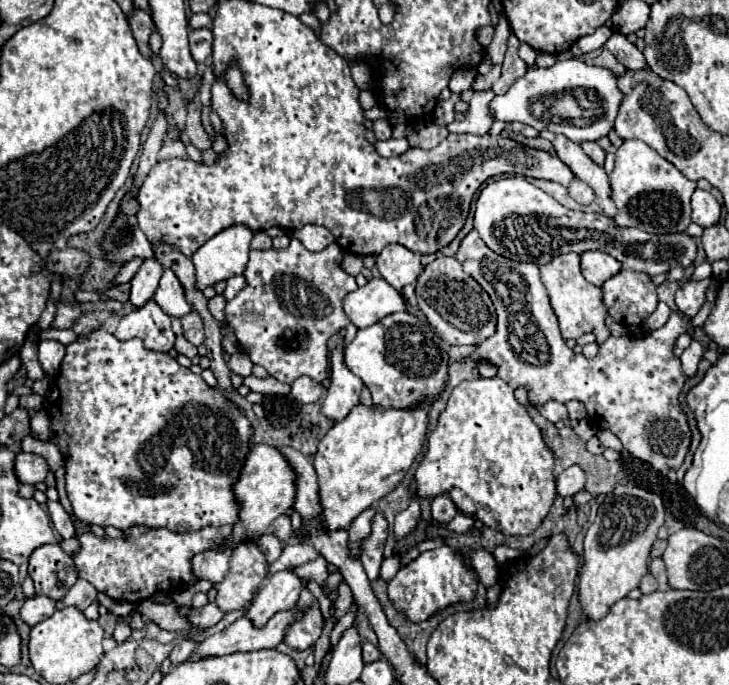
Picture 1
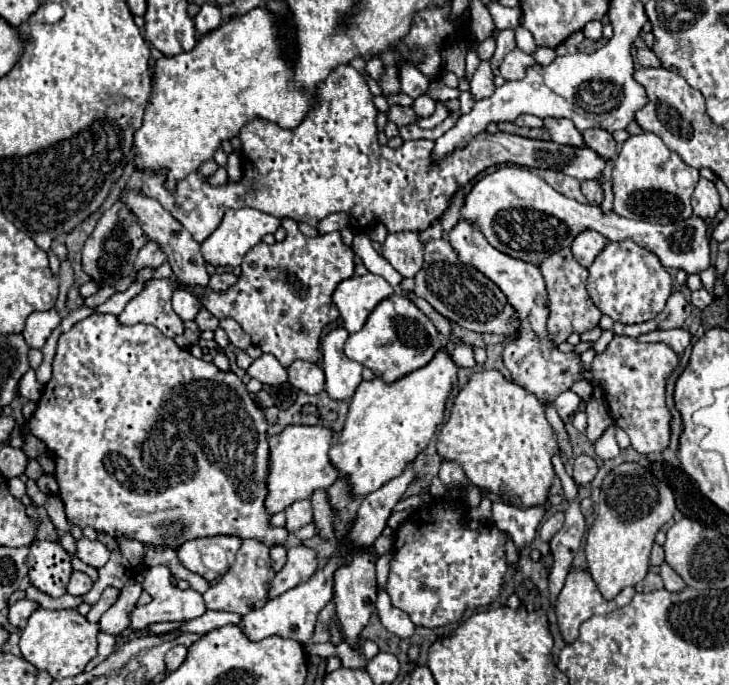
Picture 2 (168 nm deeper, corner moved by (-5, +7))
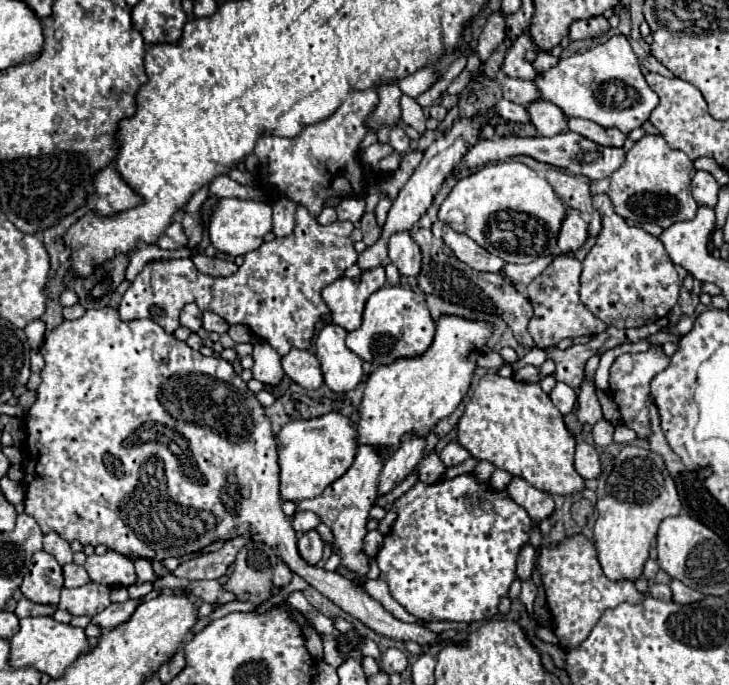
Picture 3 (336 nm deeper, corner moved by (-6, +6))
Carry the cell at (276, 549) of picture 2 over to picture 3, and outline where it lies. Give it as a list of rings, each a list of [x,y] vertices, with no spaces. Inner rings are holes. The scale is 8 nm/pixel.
[[[280,562],[274,570],[274,586],[282,588],[282,586],[290,584],[290,580],[292,580],[292,570],[284,562]]]

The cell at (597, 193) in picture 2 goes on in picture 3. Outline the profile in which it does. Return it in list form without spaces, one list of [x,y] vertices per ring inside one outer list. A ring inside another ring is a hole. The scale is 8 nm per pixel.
[[[596,194],[592,198],[592,202],[594,202],[594,210],[598,210],[602,216],[602,230],[596,238],[596,244],[582,260],[582,274],[580,274],[580,300],[582,300],[582,304],[596,318],[600,318],[608,326],[616,326],[616,328],[638,328],[638,326],[658,322],[678,302],[678,292],[682,286],[670,256],[666,254],[660,238],[644,232],[638,226],[628,226],[626,220],[614,212],[614,206],[606,194]]]

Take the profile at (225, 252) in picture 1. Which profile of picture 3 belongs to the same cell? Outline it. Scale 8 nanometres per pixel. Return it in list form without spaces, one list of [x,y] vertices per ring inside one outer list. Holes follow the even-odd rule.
[[[220,198],[220,202],[214,206],[210,226],[208,226],[210,242],[216,246],[216,250],[226,252],[230,256],[244,256],[250,250],[256,250],[264,242],[264,234],[270,230],[272,230],[270,204],[240,200],[240,198]]]

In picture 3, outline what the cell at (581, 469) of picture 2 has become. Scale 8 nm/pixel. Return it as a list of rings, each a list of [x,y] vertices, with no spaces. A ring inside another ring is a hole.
[[[586,442],[576,444],[574,468],[582,478],[598,478],[600,476],[600,472],[602,472],[600,458],[598,458],[598,452],[592,444],[586,444]]]

